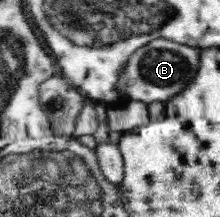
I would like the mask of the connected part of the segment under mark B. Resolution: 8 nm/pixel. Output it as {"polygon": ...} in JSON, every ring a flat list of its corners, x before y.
{"polygon":[[155,38,148,44,141,46,125,66,120,78,120,89,131,100,140,100,146,104,170,102,179,92,186,90,190,82,198,74,201,51,196,47,178,44,167,38]]}

